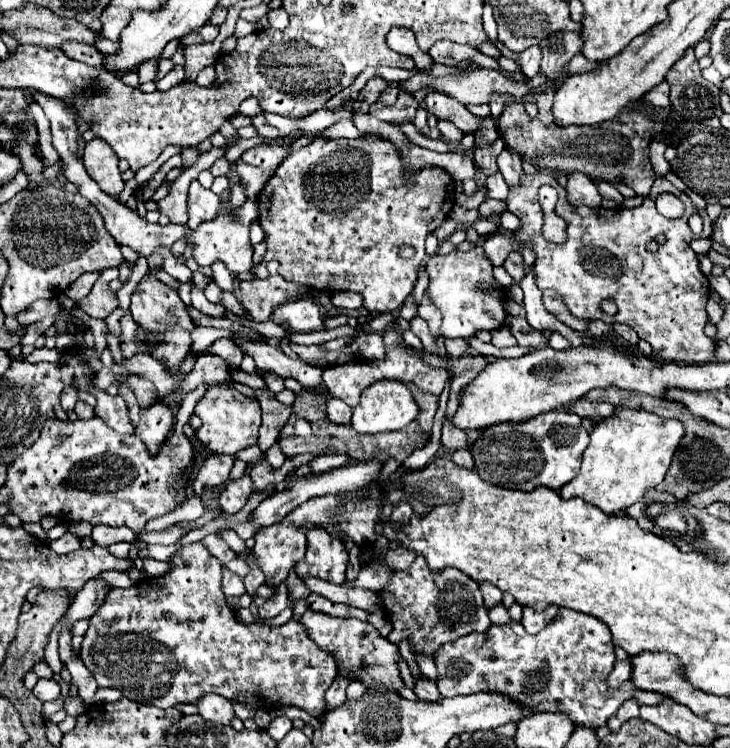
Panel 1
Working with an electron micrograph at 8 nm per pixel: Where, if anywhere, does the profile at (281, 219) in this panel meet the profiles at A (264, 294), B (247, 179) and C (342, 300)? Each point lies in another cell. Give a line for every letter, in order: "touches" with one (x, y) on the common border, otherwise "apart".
A: touches (292, 280)
B: touches (263, 187)
C: touches (354, 291)

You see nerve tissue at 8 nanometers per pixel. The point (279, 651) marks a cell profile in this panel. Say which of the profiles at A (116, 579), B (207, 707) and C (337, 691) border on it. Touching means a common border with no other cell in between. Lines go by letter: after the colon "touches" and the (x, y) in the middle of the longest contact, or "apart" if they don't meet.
A: touches (123, 587)
B: touches (216, 694)
C: touches (324, 693)

